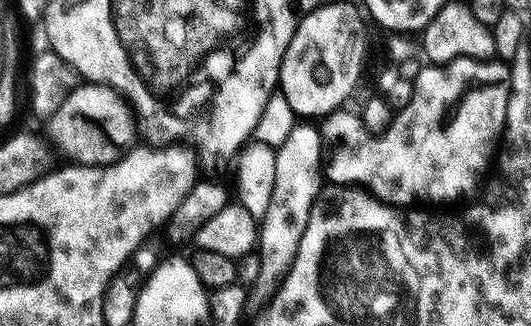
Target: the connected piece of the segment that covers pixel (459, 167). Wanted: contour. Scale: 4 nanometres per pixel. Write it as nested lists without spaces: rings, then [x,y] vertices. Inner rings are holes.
[[[458,58],[457,60],[451,60],[450,63],[445,64],[443,66],[424,66],[424,67],[421,67],[420,73],[418,74],[418,78],[416,80],[412,81],[413,96],[410,98],[409,104],[407,106],[405,106],[405,108],[401,109],[400,111],[397,111],[395,113],[395,115],[393,115],[392,125],[389,128],[387,128],[387,130],[383,133],[383,135],[375,137],[375,140],[374,140],[372,133],[363,131],[363,132],[359,133],[358,138],[336,138],[336,139],[333,139],[333,140],[336,140],[332,144],[333,152],[332,152],[332,148],[331,148],[330,155],[327,157],[327,160],[326,160],[327,179],[329,176],[329,178],[330,178],[329,181],[331,181],[332,184],[351,184],[353,186],[364,187],[364,188],[368,189],[368,191],[371,192],[372,195],[376,196],[379,200],[384,201],[385,204],[395,204],[397,206],[412,206],[412,205],[415,205],[415,204],[412,204],[415,202],[415,200],[433,200],[433,202],[436,203],[433,205],[440,206],[440,205],[443,205],[443,204],[440,204],[443,202],[443,200],[456,200],[459,198],[459,196],[470,195],[471,192],[474,191],[476,187],[478,187],[477,189],[479,189],[481,187],[482,181],[485,179],[484,171],[486,171],[487,168],[490,168],[490,165],[493,163],[494,153],[497,151],[497,148],[498,148],[498,141],[501,139],[502,133],[504,131],[504,123],[506,122],[506,102],[508,101],[508,83],[510,82],[510,74],[511,73],[512,73],[511,67],[509,67],[509,65],[507,63],[505,63],[505,61],[503,61],[499,58],[489,58],[486,60],[475,60],[474,58]],[[373,140],[374,140],[374,143],[376,143],[377,146],[380,147],[380,180],[376,176],[367,176],[367,174],[364,172],[352,172],[352,164],[358,163],[360,160],[360,155],[362,155],[364,152],[364,144],[368,144],[370,142],[373,143]]]

